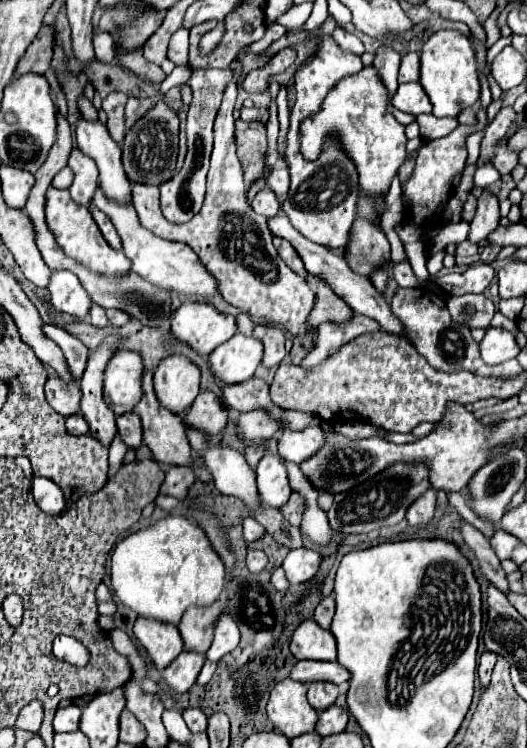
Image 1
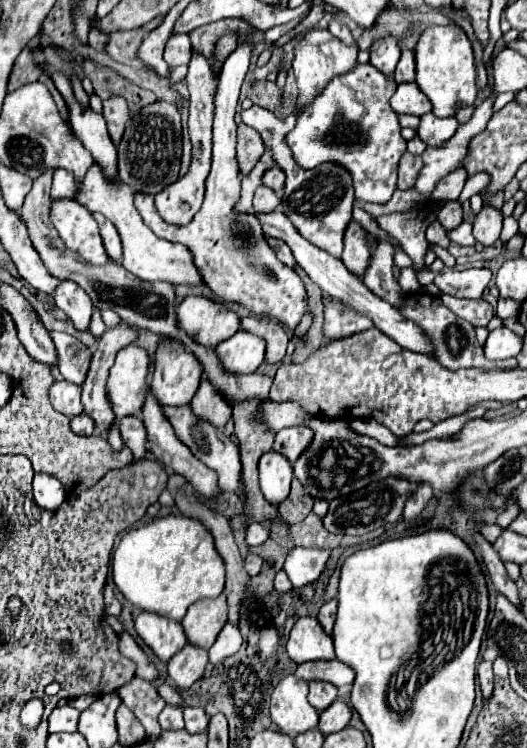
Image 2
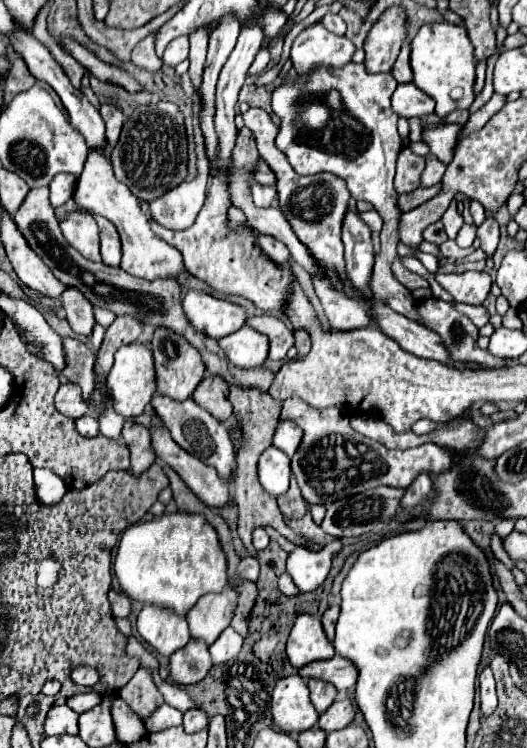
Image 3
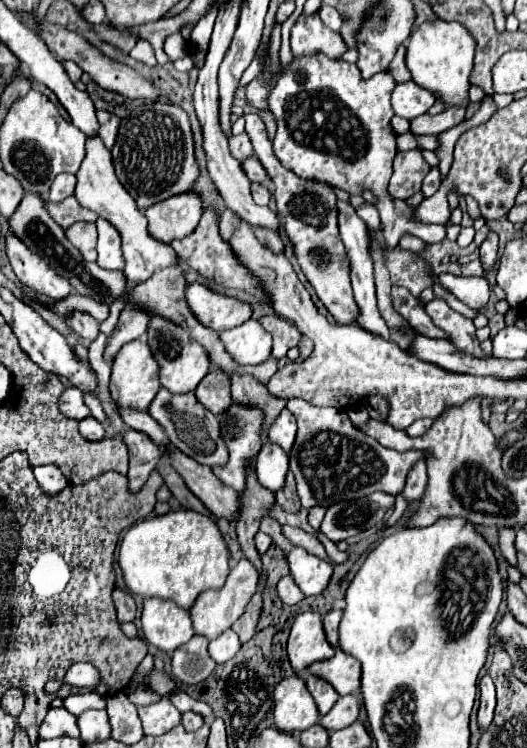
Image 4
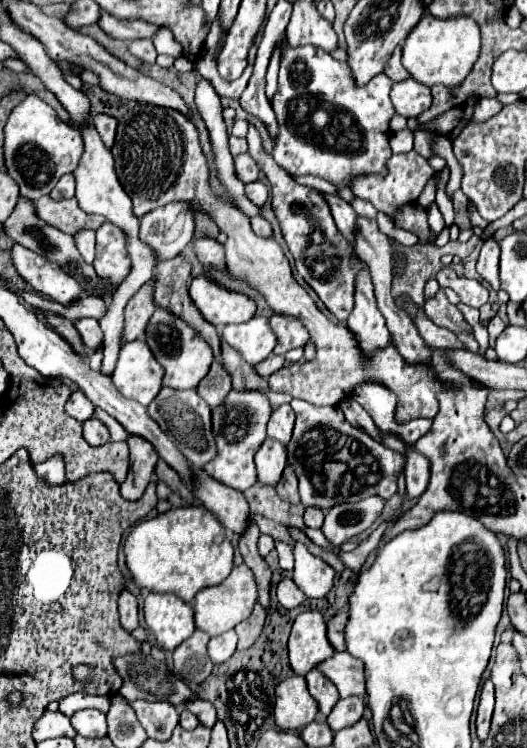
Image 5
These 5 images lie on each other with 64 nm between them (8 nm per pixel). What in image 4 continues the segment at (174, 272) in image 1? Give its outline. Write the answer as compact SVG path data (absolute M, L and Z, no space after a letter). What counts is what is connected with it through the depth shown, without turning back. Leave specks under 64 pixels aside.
M88 138L86 140L86 158L82 160L82 166L76 174L76 200L84 206L96 212L100 218L106 218L122 236L122 254L124 254L124 274L130 282L144 282L148 280L156 270L164 266L178 264L176 252L170 244L160 242L148 234L148 220L142 214L142 210L136 206L134 198L124 190L120 180L114 174L110 150L100 142L100 138Z

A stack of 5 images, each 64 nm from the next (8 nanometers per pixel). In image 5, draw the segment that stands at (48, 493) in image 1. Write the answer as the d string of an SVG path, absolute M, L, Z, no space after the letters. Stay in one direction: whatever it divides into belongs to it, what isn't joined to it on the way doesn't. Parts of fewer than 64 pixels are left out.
M54 456L54 458L38 464L34 470L36 470L38 478L48 482L50 486L54 486L54 484L58 486L58 484L66 482L66 478L64 478L64 462L62 462L60 456Z

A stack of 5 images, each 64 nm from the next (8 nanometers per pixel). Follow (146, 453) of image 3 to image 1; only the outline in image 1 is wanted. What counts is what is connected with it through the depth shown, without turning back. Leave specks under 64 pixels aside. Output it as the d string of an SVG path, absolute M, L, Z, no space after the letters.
M134 412L116 416L116 426L118 426L118 436L126 446L138 448L142 444L142 426L140 418Z

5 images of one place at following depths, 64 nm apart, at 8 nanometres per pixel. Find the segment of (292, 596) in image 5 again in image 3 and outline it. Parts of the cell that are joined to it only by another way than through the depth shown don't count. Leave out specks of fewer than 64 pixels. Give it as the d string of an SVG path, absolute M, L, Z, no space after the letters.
M282 574L282 576L278 578L278 588L280 588L280 592L286 594L286 596L292 596L292 594L298 594L298 592L300 592L300 590L294 586L294 582L292 582L292 578L290 578L288 574Z

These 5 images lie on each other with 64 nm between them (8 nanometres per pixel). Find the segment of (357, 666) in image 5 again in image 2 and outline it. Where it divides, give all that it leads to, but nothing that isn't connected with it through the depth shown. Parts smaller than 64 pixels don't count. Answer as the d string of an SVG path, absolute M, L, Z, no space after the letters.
M338 660L304 662L304 664L300 664L296 668L294 676L300 678L300 680L306 680L306 682L310 682L310 680L324 680L324 682L330 682L334 686L352 684L352 680L354 680L354 672L346 664L342 664Z

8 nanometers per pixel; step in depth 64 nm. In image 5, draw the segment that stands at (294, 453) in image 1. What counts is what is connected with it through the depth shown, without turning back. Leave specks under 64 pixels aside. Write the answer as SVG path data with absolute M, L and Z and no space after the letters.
M282 404L270 416L270 422L268 422L268 438L278 440L282 446L288 446L288 442L292 438L292 426L294 426L292 408L290 408L290 404Z

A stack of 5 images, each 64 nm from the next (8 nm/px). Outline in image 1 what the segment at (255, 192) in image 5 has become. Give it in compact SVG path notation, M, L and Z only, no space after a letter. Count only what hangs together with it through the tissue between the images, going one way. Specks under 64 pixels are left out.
M262 188L254 200L252 200L252 208L256 214L262 214L266 218L274 218L278 212L280 212L280 204L278 204L278 198L276 194L270 190L270 188Z

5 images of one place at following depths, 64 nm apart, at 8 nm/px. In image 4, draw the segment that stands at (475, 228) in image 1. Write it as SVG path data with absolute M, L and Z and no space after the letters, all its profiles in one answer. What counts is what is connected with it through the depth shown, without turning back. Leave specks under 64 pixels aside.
M490 230L486 240L480 246L480 260L482 260L484 268L490 268L494 264L496 252L498 252L498 234L494 230Z

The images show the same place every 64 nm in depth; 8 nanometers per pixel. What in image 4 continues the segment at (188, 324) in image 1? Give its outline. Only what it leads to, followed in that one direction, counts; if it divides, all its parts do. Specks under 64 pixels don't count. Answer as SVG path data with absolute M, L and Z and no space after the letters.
M202 284L188 286L186 302L196 320L214 332L224 332L242 326L252 316L250 304L216 294Z

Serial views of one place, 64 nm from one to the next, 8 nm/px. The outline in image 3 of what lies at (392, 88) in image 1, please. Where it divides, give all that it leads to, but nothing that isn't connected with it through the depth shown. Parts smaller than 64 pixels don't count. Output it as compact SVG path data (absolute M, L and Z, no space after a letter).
M398 6L386 10L376 22L364 44L364 66L368 72L392 72L392 62L396 62L396 54L400 54L400 46L406 36L404 22L406 14Z

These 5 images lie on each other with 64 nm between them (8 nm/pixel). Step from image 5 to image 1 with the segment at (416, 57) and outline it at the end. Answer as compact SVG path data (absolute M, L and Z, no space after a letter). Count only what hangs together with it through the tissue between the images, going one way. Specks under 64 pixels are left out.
M440 30L432 34L420 52L420 84L434 106L432 114L438 118L456 118L464 108L474 106L480 100L480 80L470 38L456 30Z

